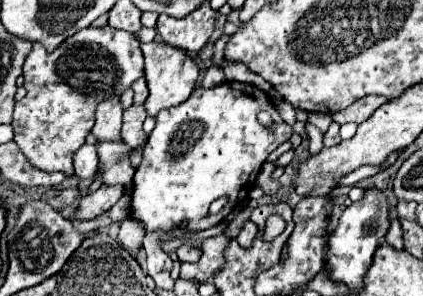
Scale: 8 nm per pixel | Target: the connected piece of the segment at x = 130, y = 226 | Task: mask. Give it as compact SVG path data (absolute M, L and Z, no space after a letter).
M127 217L123 223L121 223L121 229L119 229L119 235L117 239L121 241L121 245L131 253L135 255L139 249L141 249L141 239L145 235L145 225L143 221L135 219L135 217Z

